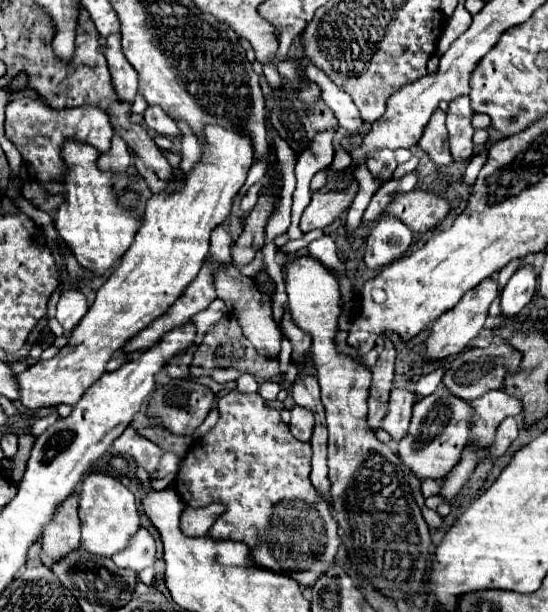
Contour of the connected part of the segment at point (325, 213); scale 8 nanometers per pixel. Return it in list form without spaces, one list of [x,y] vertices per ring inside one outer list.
[[[352,182],[346,190],[318,192],[312,196],[310,206],[304,210],[300,218],[300,230],[306,234],[314,228],[326,228],[352,204],[352,196],[356,194],[356,184]]]

